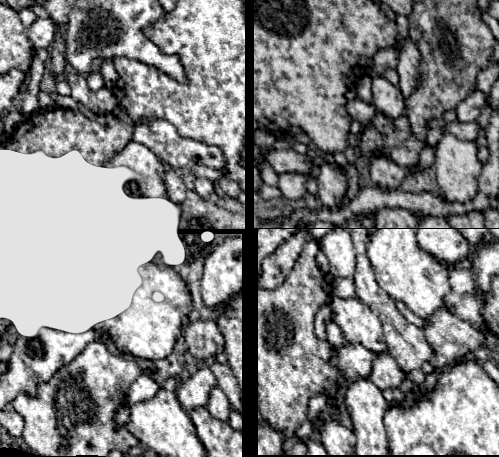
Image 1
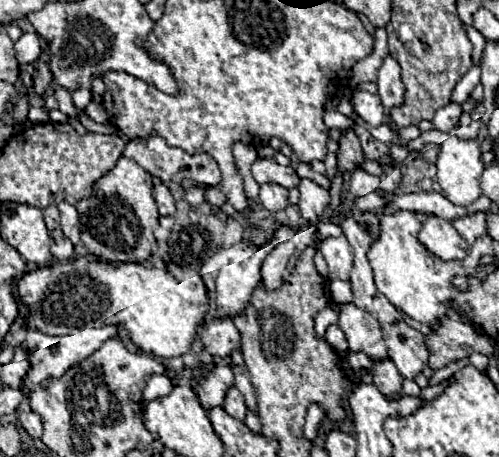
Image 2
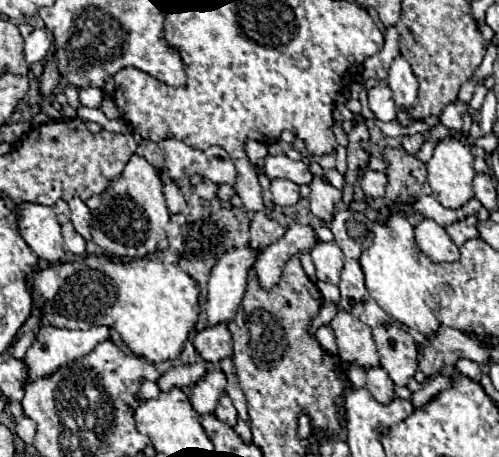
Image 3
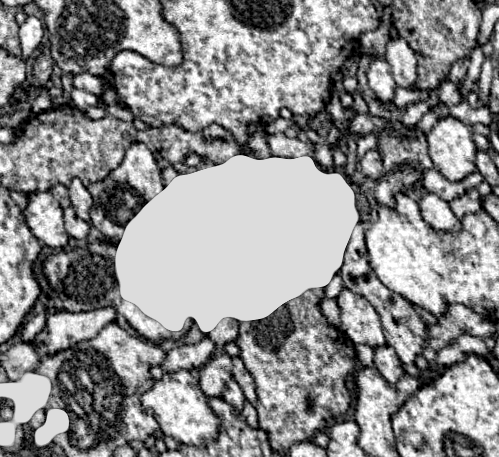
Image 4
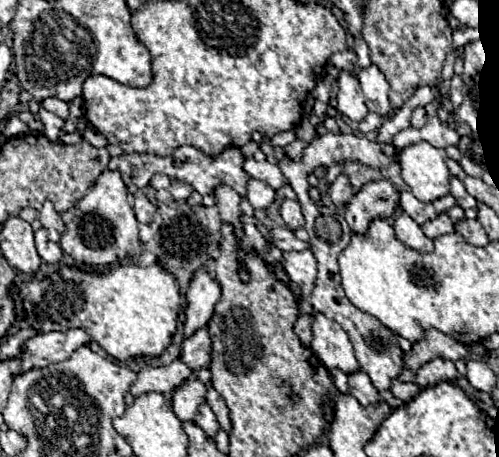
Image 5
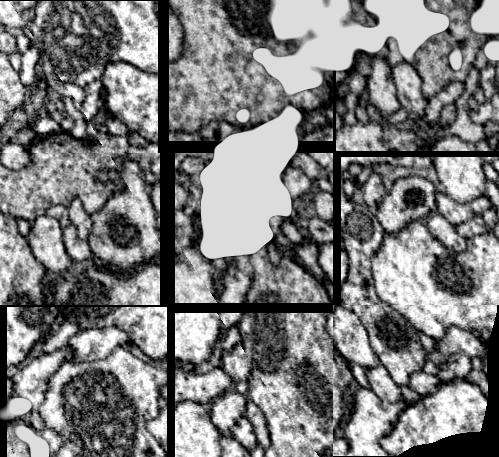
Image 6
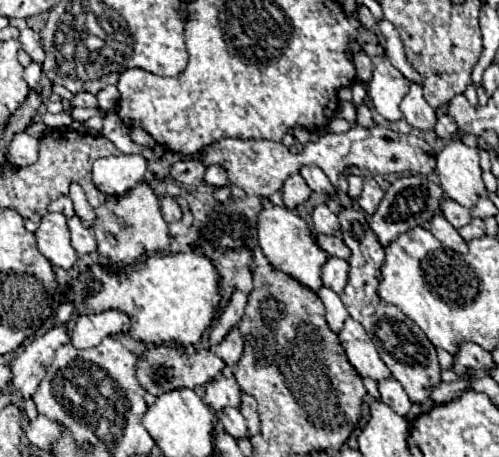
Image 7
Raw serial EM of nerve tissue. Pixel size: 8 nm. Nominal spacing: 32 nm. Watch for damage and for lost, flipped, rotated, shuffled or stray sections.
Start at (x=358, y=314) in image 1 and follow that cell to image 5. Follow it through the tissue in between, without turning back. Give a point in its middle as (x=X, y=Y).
(x=331, y=343)

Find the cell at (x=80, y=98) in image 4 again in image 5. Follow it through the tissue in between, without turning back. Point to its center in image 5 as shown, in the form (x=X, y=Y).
(x=53, y=124)

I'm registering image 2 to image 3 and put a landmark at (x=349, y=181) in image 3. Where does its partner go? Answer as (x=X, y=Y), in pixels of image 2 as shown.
(x=339, y=185)

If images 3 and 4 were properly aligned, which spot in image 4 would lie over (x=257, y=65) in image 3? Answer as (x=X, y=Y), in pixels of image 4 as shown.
(x=253, y=45)

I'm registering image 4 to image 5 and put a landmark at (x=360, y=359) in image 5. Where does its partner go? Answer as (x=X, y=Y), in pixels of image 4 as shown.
(x=389, y=336)

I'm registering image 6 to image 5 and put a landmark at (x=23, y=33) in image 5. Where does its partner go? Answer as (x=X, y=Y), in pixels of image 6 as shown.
(x=44, y=17)

